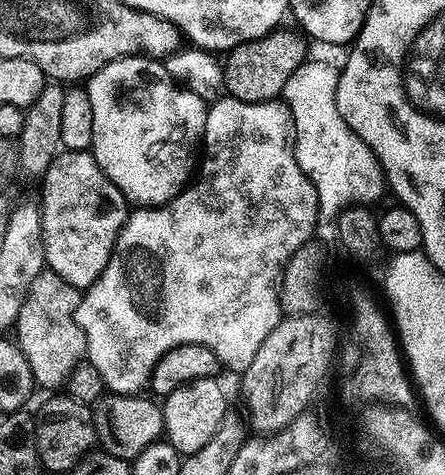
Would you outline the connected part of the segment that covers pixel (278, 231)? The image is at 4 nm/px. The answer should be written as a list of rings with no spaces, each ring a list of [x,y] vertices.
[[[229,95],[219,97],[206,111],[206,131],[204,134],[206,158],[203,161],[201,158],[200,172],[197,174],[196,180],[187,185],[167,205],[138,207],[127,216],[124,227],[114,244],[112,255],[108,259],[108,267],[104,267],[104,271],[98,276],[96,283],[92,283],[84,290],[80,303],[74,312],[76,323],[86,336],[86,357],[92,363],[92,367],[96,367],[96,371],[100,371],[100,379],[104,379],[109,392],[123,393],[124,395],[141,394],[149,386],[150,376],[158,360],[172,347],[180,347],[184,343],[213,345],[216,355],[227,370],[244,371],[248,367],[248,363],[252,363],[256,351],[260,351],[260,343],[264,343],[264,339],[268,339],[270,332],[276,328],[284,316],[280,296],[282,271],[292,254],[304,242],[315,236],[314,224],[320,221],[316,187],[310,182],[308,175],[304,175],[304,171],[300,171],[300,163],[296,163],[294,158],[293,132],[294,123],[290,108],[281,100],[248,103]]]

